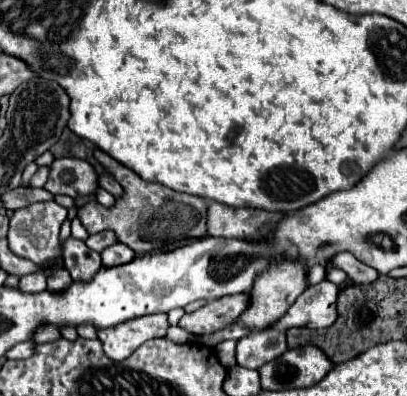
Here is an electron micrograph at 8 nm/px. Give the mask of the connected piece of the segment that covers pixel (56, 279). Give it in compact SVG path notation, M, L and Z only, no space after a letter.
M58 269L54 271L50 277L48 277L48 287L46 291L52 291L52 293L60 293L64 289L68 289L72 285L72 277L66 269Z

